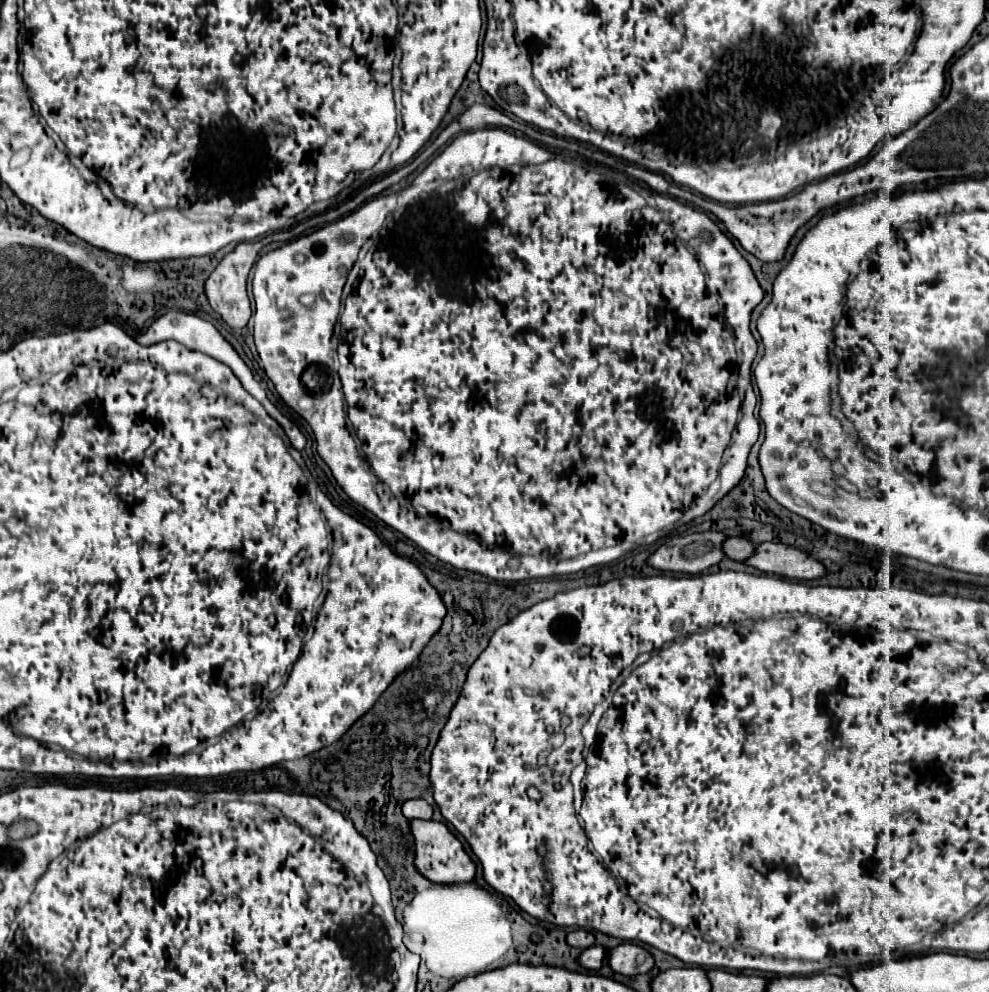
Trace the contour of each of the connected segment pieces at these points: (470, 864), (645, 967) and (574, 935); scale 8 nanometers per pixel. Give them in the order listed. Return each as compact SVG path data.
M411 820L413 836L415 836L415 866L417 870L433 882L439 884L457 884L457 882L473 882L477 874L475 862L463 850L463 844L451 834L451 830L443 822L435 820Z
M627 942L609 952L609 966L623 976L637 976L651 972L655 958L643 946Z
M571 930L567 934L567 942L569 946L575 946L575 948L589 948L595 944L595 936L587 930Z

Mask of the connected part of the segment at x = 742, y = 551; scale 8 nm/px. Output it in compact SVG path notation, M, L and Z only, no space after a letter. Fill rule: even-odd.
M739 536L739 538L731 538L731 540L727 540L725 552L727 552L729 558L739 560L739 562L745 562L745 560L749 560L749 556L753 556L753 552L755 552L755 544L753 544L751 540L743 538L743 536Z

